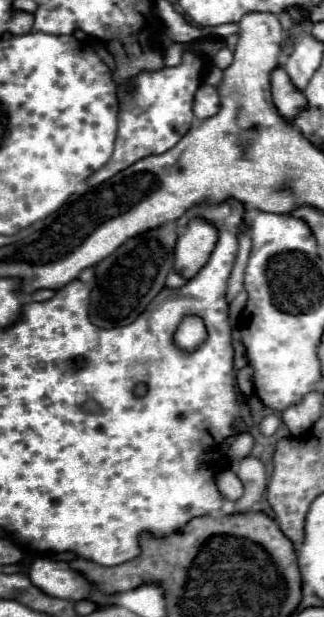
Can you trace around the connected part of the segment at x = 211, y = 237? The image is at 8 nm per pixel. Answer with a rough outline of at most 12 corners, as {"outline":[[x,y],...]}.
{"outline":[[193,219],[177,239],[175,271],[187,281],[209,261],[217,227]]}

